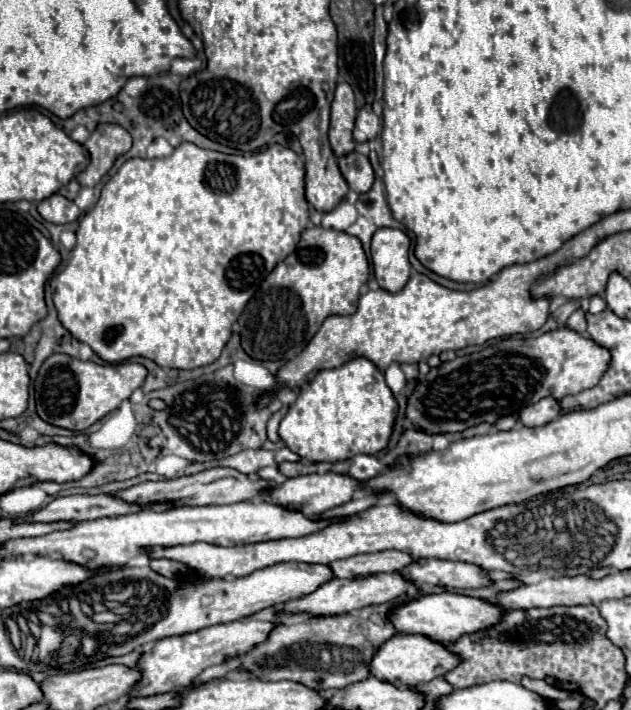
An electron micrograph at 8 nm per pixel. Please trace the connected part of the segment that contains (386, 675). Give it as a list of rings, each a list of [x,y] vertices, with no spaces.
[[[398,634],[380,646],[372,658],[372,676],[392,682],[396,686],[418,686],[444,676],[460,664],[460,656],[452,654],[442,642],[432,642],[430,638],[420,638],[420,634]]]

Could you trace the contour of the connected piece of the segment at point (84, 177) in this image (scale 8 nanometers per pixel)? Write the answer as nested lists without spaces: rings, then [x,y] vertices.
[[[100,124],[84,142],[84,148],[90,154],[90,164],[76,176],[76,180],[82,186],[94,188],[100,182],[100,178],[114,166],[116,158],[126,154],[130,146],[132,138],[122,126]]]

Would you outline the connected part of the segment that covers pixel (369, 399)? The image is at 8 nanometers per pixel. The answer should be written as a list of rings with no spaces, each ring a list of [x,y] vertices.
[[[354,358],[338,368],[322,370],[300,390],[296,402],[280,422],[284,444],[308,462],[342,462],[356,454],[378,454],[390,442],[398,404],[384,382],[384,374],[368,360]]]

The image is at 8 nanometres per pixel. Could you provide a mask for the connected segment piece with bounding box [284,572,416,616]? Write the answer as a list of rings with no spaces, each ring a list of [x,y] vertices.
[[[400,572],[392,574],[372,574],[364,578],[352,578],[348,582],[340,582],[340,578],[332,578],[324,586],[320,586],[316,592],[302,596],[298,600],[290,600],[284,604],[284,610],[290,614],[298,612],[310,612],[310,614],[322,614],[322,616],[336,616],[336,614],[348,614],[352,610],[360,610],[364,606],[376,606],[384,602],[392,602],[408,592],[410,586],[416,586],[412,580],[406,580]]]

